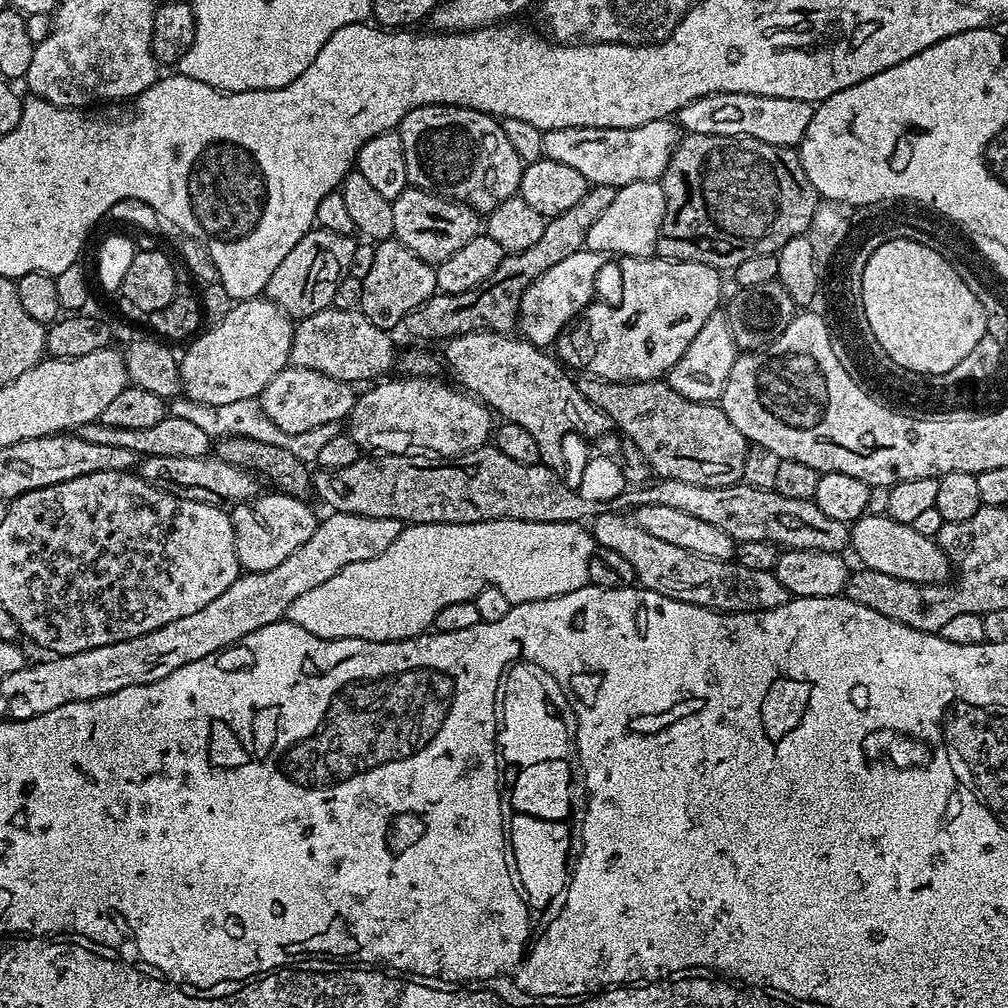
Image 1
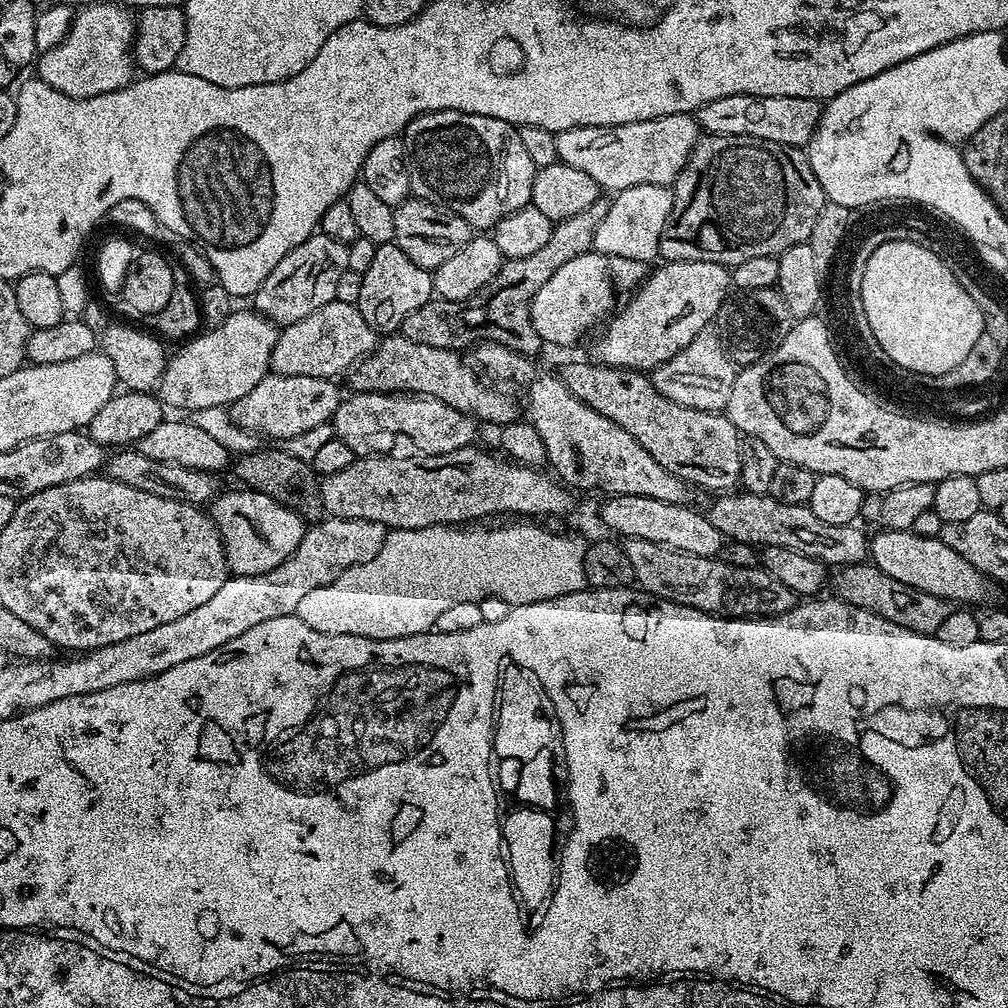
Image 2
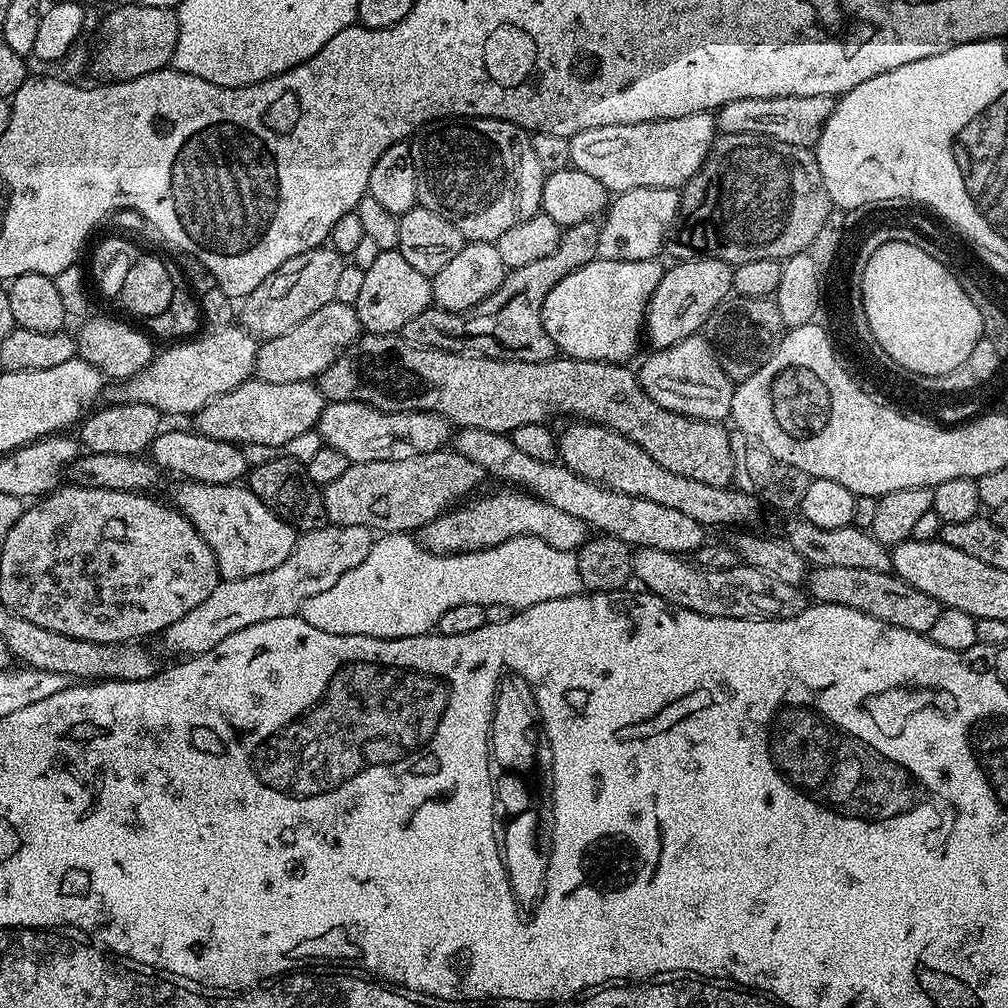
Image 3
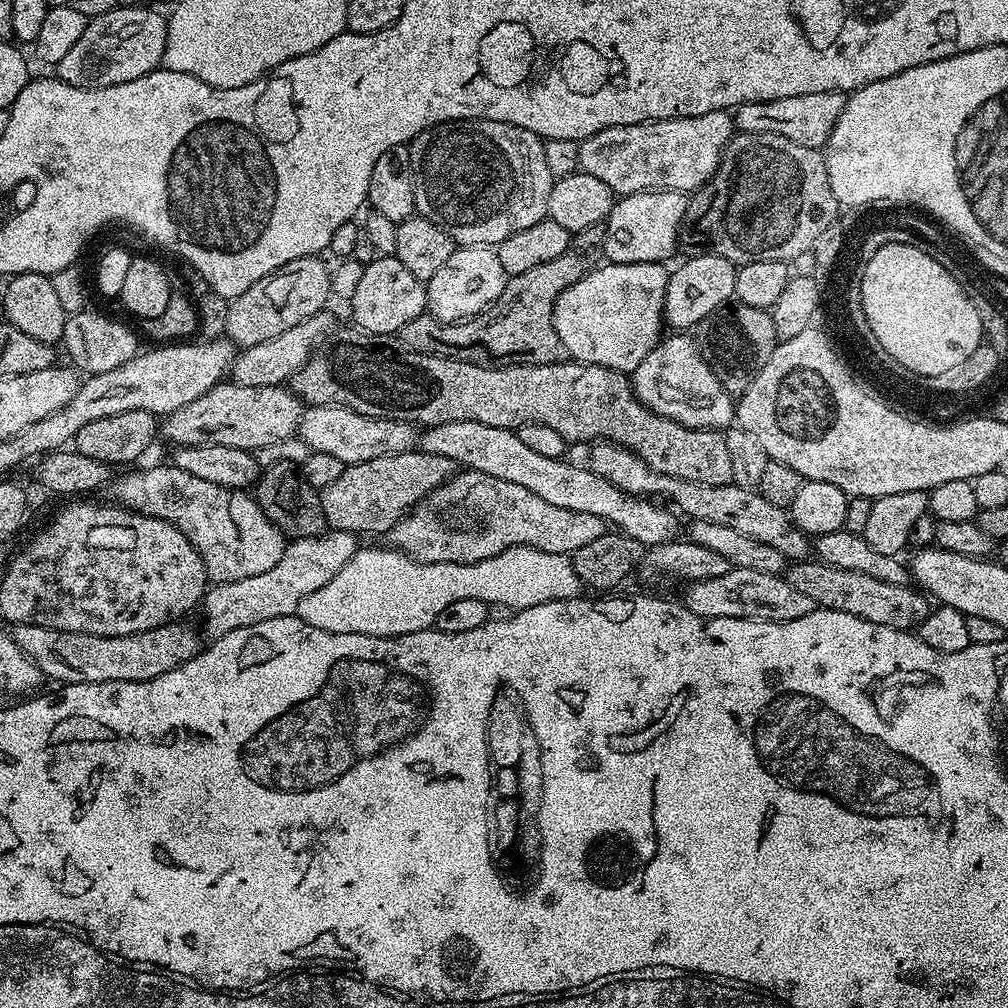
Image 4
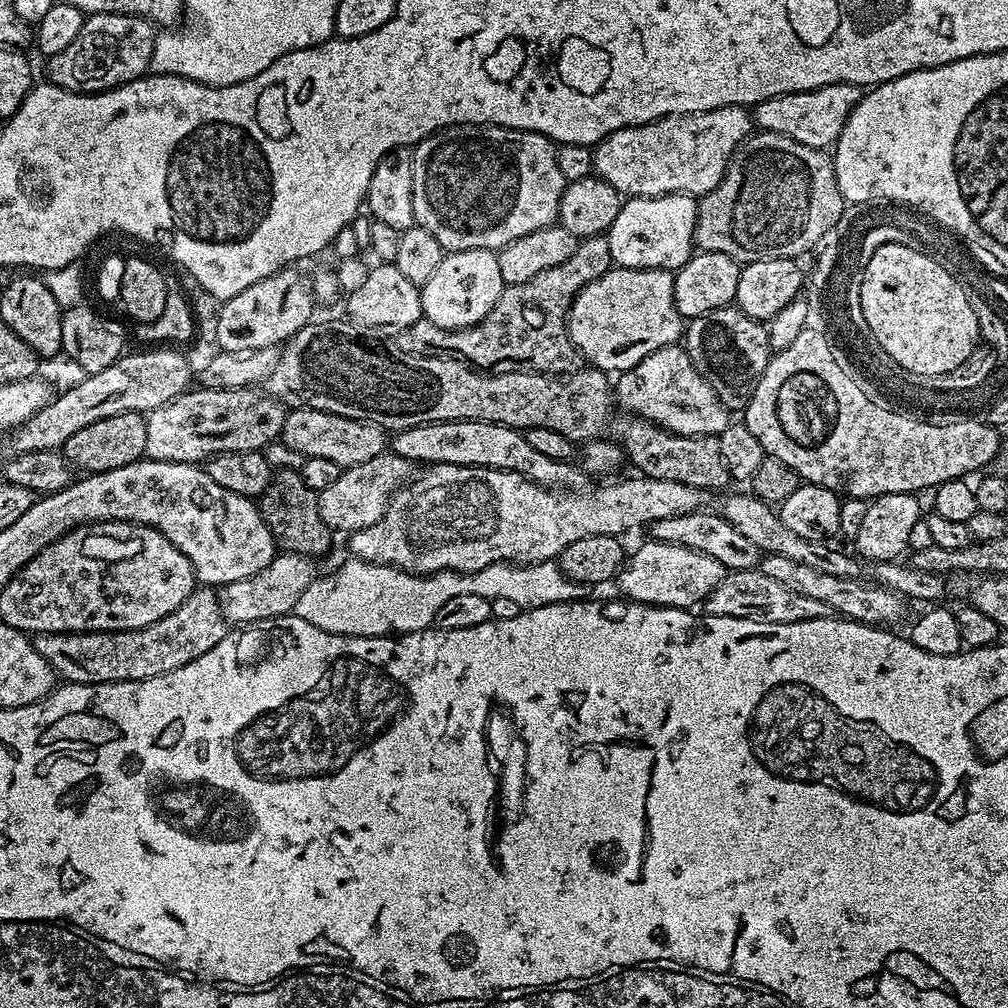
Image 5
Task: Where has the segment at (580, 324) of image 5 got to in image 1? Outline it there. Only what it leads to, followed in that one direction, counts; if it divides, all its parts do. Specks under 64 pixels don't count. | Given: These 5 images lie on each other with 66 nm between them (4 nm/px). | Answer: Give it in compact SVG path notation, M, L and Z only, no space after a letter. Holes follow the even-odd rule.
M581 250L570 254L562 262L554 262L546 274L542 274L522 294L520 299L520 319L518 332L523 339L535 344L537 348L547 349L555 345L560 333L569 327L572 319L579 317L589 304L593 303L596 292L596 275L606 260L603 252Z

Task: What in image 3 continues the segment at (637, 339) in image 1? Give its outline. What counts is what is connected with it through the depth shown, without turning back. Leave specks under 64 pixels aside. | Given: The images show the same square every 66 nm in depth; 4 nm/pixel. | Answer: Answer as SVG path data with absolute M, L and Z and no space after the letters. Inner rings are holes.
M692 258L685 264L676 264L665 271L662 282L658 282L658 290L648 303L646 317L646 340L659 350L674 346L682 338L697 335L703 329L709 314L723 300L727 300L732 287L732 268L720 260L711 258Z

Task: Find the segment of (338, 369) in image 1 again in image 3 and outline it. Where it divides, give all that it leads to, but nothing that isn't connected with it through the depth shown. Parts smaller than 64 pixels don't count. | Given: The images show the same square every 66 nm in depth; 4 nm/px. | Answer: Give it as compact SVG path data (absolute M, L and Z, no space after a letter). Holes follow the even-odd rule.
M335 302L314 310L310 318L302 318L298 326L290 326L286 334L263 341L256 350L255 379L262 382L315 381L330 362L334 362L355 340L360 339L362 329L355 307Z

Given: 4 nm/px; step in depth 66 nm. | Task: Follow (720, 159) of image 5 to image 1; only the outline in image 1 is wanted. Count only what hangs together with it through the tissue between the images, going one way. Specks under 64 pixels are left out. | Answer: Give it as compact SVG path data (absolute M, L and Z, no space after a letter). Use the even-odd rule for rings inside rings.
M671 119L629 128L550 128L543 133L543 155L578 170L589 185L630 186L630 182L659 181L678 143L678 128Z

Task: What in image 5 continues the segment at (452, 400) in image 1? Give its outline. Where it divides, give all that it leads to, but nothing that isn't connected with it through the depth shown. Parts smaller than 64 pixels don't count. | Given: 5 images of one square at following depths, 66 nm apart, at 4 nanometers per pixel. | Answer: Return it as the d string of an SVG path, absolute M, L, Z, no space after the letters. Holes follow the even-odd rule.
M310 407L294 408L284 417L282 443L290 450L300 452L305 458L330 458L330 462L338 462L341 469L345 469L358 462L370 462L370 458L385 451L386 429L369 420L351 420Z

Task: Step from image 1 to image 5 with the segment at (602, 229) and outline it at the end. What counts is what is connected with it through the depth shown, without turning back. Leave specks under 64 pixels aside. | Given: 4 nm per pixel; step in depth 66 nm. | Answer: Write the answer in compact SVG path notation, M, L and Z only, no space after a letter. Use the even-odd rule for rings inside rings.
M634 196L625 199L618 218L606 233L610 242L610 258L617 268L667 268L679 270L694 255L696 225L695 196Z

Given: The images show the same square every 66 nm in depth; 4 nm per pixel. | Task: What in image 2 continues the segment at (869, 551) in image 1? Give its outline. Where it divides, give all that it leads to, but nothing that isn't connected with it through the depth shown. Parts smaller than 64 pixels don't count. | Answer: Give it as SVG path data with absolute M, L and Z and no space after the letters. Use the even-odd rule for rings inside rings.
M884 528L876 537L873 535L870 540L870 560L881 577L889 576L908 588L917 588L920 591L917 593L928 598L947 600L960 606L984 606L998 592L994 581L984 576L982 570L970 566L970 562L966 562L958 550L946 546L946 542L938 538L919 537L911 530L903 532Z

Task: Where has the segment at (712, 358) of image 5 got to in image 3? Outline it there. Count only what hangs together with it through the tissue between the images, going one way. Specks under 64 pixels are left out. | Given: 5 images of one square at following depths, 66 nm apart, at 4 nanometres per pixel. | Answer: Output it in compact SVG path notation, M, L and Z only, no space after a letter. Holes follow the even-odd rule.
M732 294L709 314L702 334L708 340L708 345L716 351L724 373L734 382L739 382L750 378L750 374L757 372L768 361L785 331L782 313L772 296L750 298Z

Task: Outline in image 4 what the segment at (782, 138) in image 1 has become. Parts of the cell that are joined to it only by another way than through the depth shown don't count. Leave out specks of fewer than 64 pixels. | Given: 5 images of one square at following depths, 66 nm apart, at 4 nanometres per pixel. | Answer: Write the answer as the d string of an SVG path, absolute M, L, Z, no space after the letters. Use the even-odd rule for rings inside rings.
M823 88L822 90L810 90L809 92L795 92L789 96L779 96L773 100L763 100L757 104L747 105L742 112L742 120L751 131L777 132L786 138L794 138L794 142L802 142L802 146L823 149L831 145L832 138L838 126L842 124L842 118L848 109L850 92L847 88Z

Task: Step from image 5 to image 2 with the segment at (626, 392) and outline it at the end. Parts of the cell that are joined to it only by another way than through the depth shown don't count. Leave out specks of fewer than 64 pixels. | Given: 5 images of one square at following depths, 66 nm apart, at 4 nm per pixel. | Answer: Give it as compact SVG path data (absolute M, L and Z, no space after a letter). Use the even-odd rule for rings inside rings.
M705 330L698 333L690 346L678 350L674 358L651 369L650 379L658 394L670 398L670 402L678 402L694 410L724 412L730 402L730 390L734 390L737 371L737 365L732 363L719 334Z

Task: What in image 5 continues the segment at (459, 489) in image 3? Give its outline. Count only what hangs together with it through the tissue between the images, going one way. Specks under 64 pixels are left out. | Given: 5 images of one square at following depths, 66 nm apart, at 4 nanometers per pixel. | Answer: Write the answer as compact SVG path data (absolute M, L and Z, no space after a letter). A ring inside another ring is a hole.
M385 450L370 458L370 462L358 462L341 470L338 479L318 493L318 514L322 514L322 522L326 522L326 526L336 534L351 534L366 526L374 526L374 522L384 516L393 493L399 491L409 479L408 468L409 460Z

